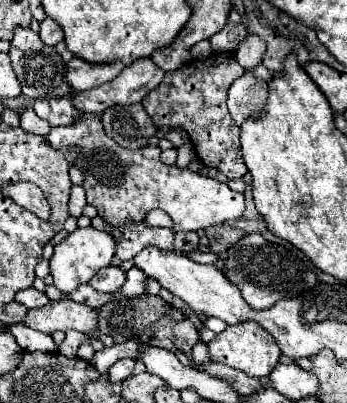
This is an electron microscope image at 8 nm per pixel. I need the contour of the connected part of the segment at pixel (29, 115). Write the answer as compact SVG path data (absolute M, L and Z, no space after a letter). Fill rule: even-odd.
M27 108L21 116L19 116L19 126L25 130L25 132L31 132L31 134L41 134L45 136L51 126L45 122L45 120L39 120L39 116L35 116L35 112L31 108Z

